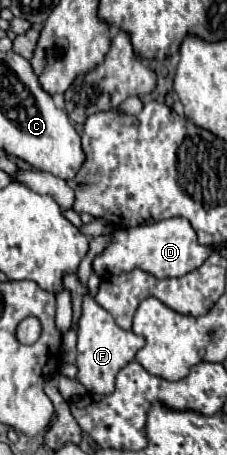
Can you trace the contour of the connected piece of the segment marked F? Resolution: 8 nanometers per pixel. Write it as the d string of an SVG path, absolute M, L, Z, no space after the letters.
M85 293L83 295L83 315L79 319L79 329L77 329L77 381L91 393L99 395L111 395L115 389L115 377L117 373L129 365L137 351L145 345L145 339L135 335L133 331L121 329L115 319L95 303L95 299Z

